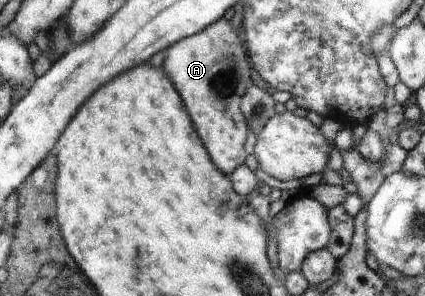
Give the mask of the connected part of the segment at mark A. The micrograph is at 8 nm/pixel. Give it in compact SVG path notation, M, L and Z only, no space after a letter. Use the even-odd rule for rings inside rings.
M223 16L201 32L167 48L161 67L169 80L176 84L177 92L181 92L184 106L197 133L201 132L200 138L213 164L230 176L247 158L243 144L248 122L245 122L246 117L239 110L239 100L251 82L251 68L231 20Z

